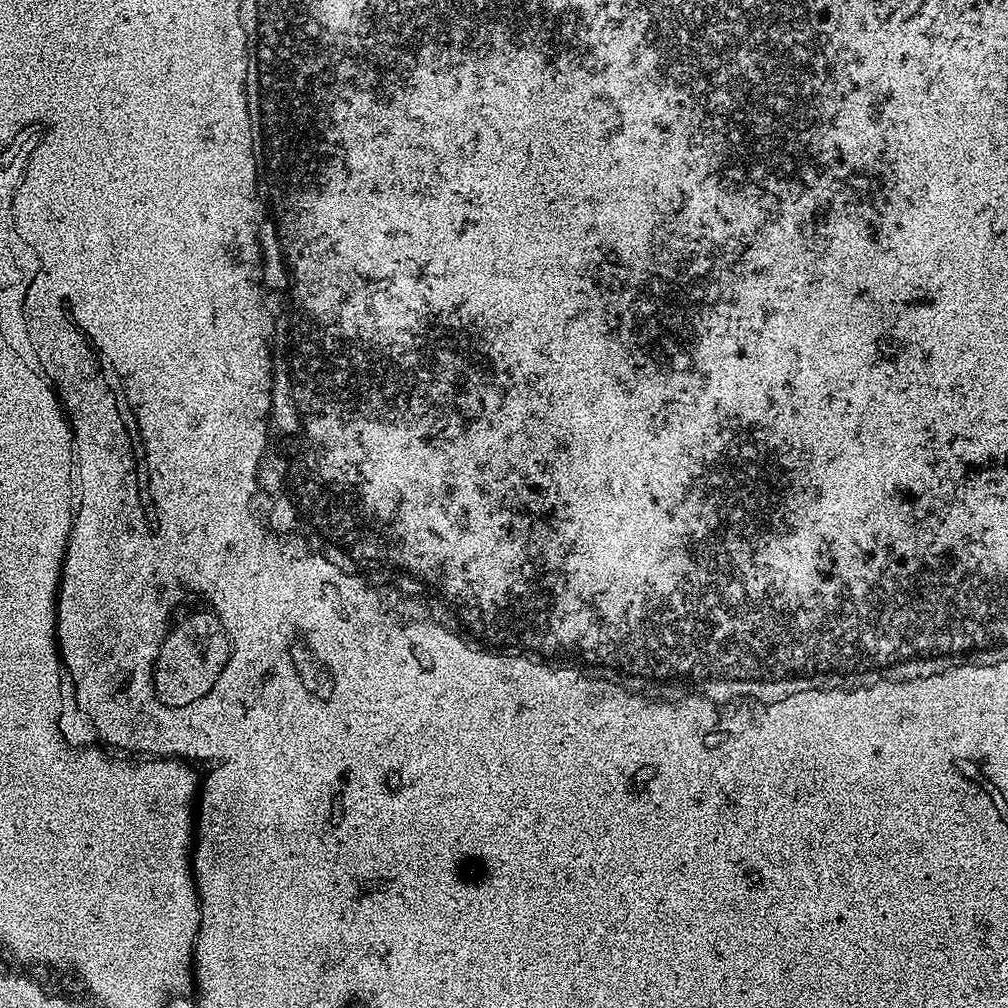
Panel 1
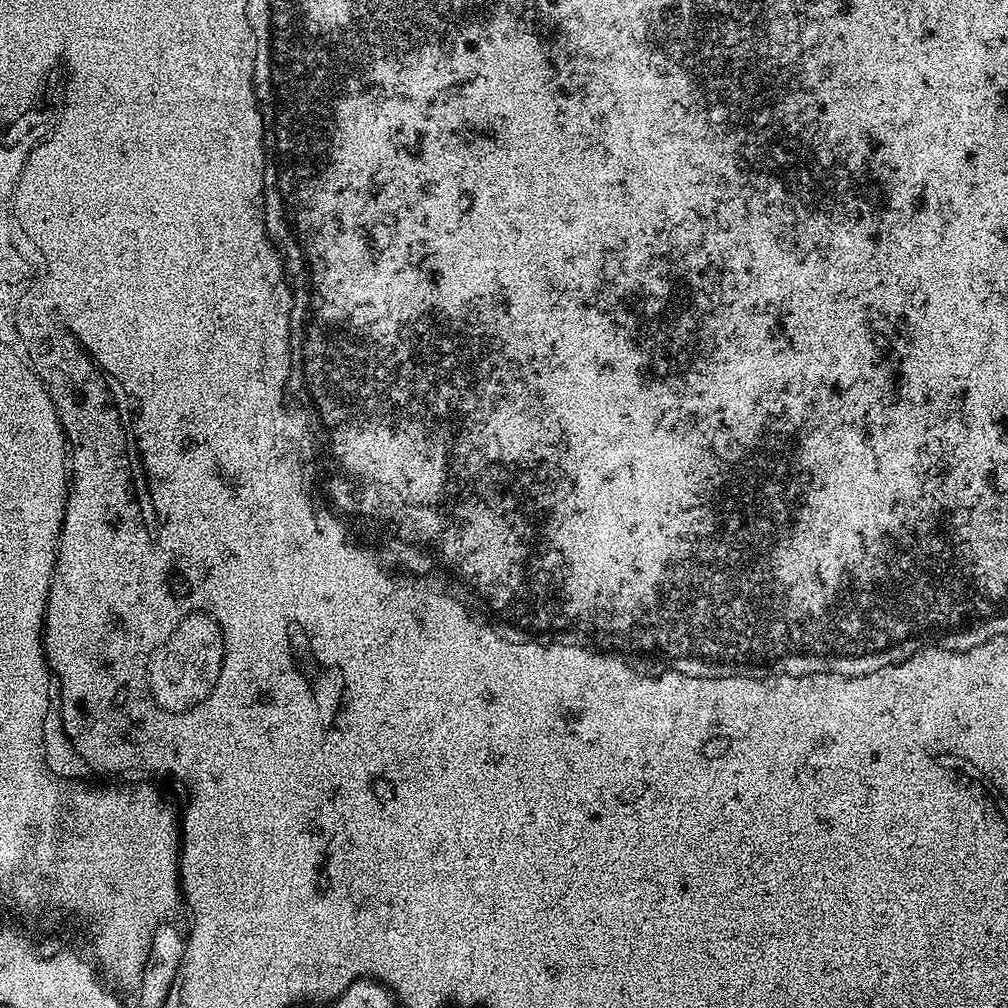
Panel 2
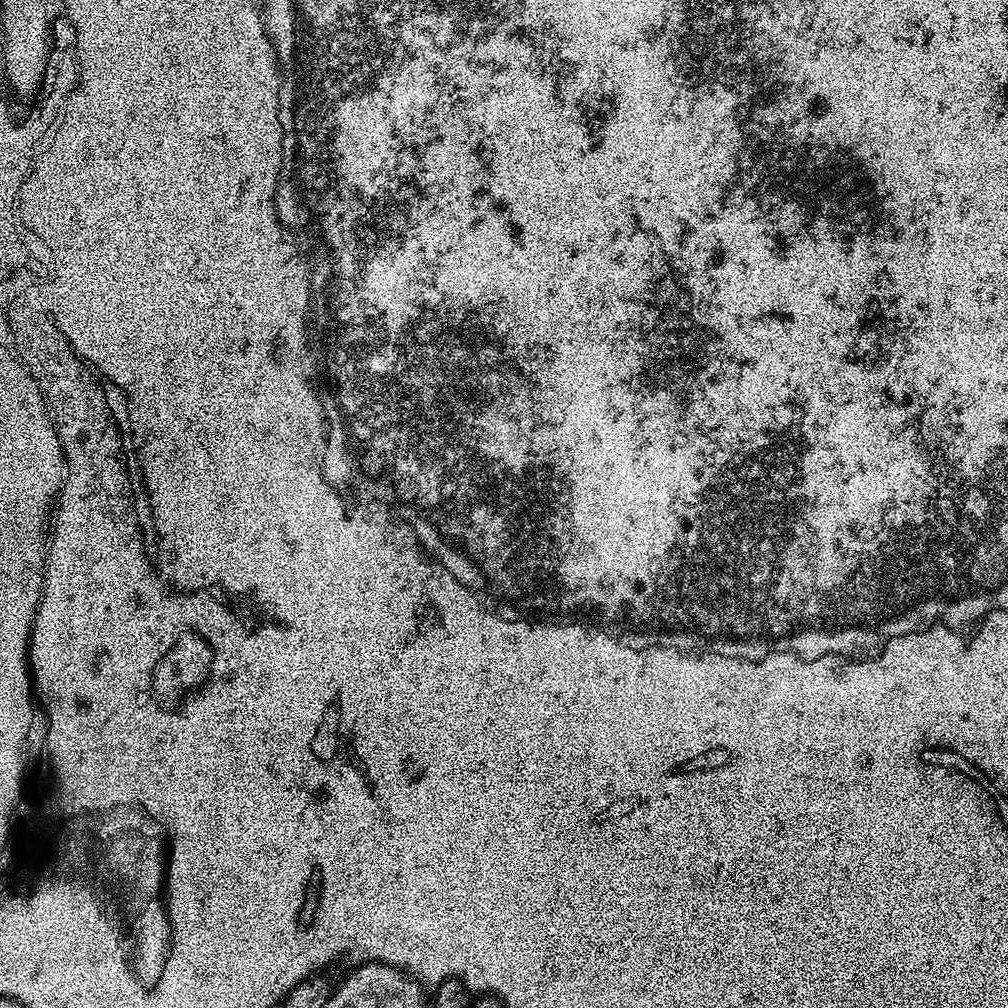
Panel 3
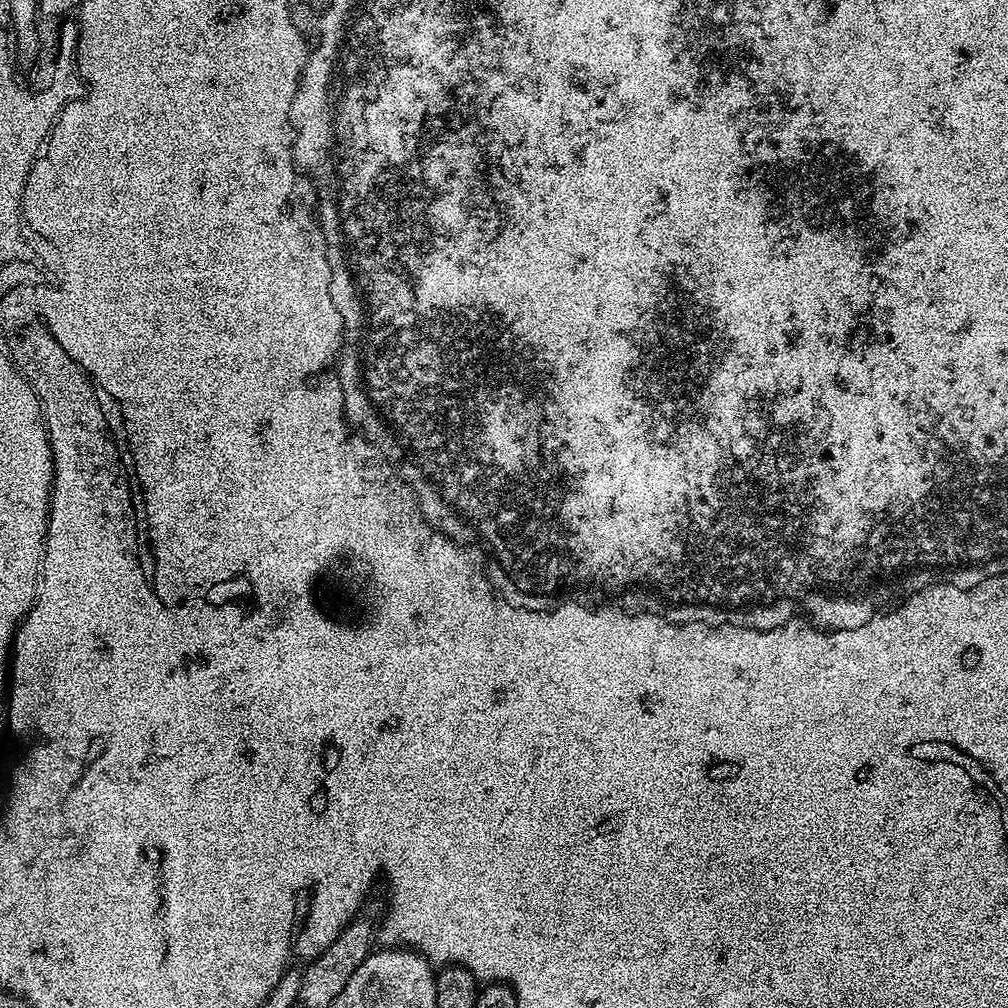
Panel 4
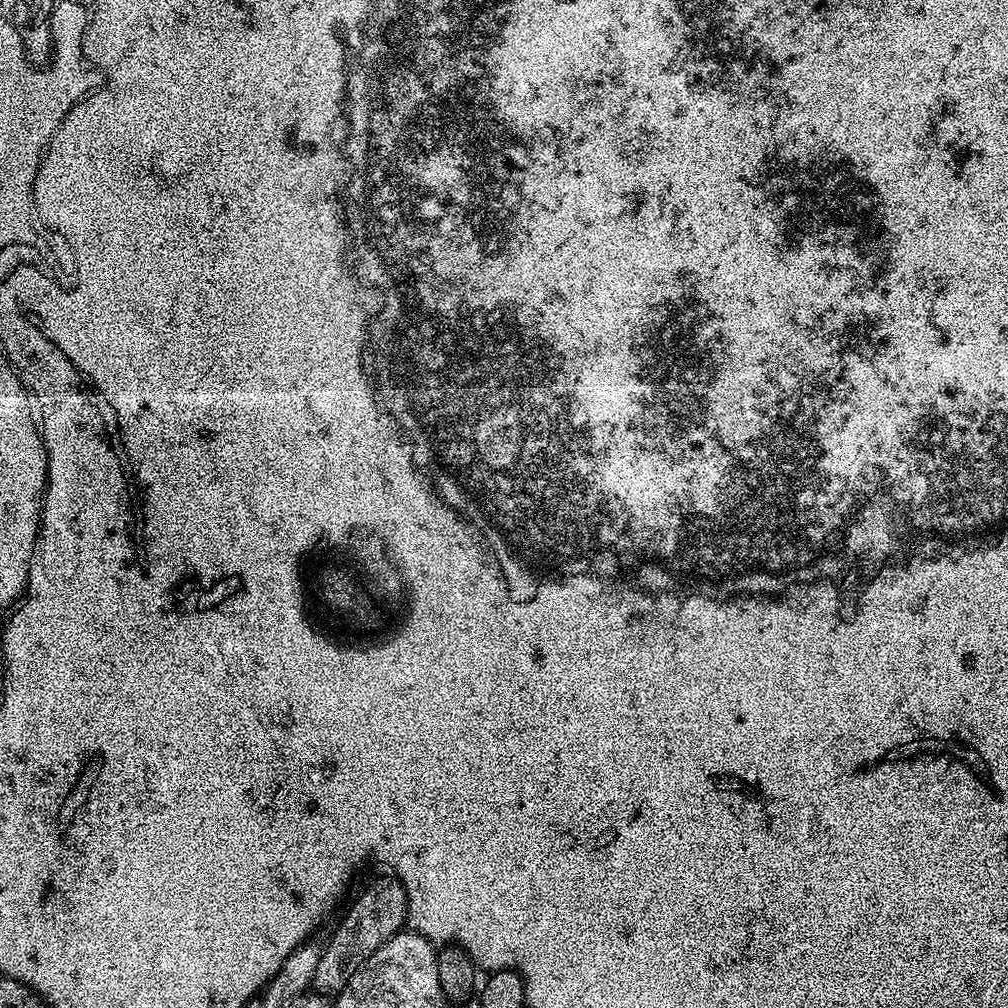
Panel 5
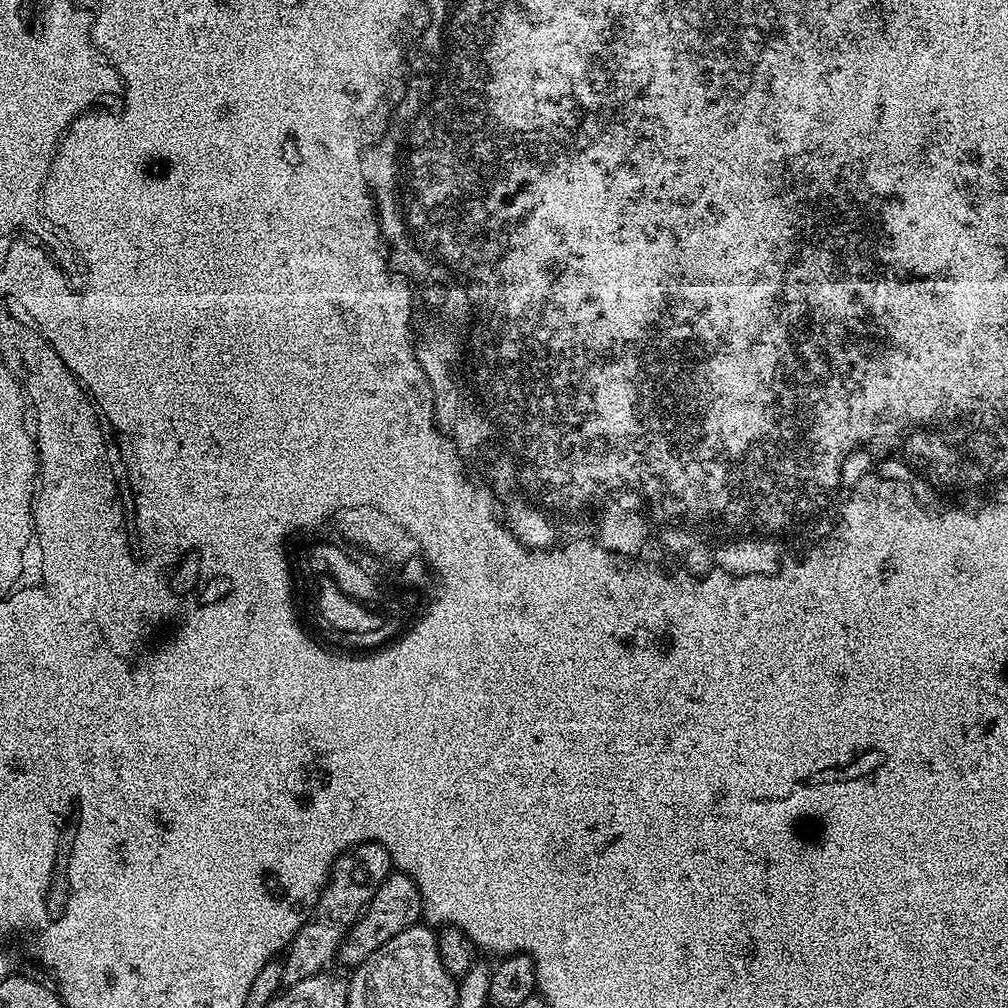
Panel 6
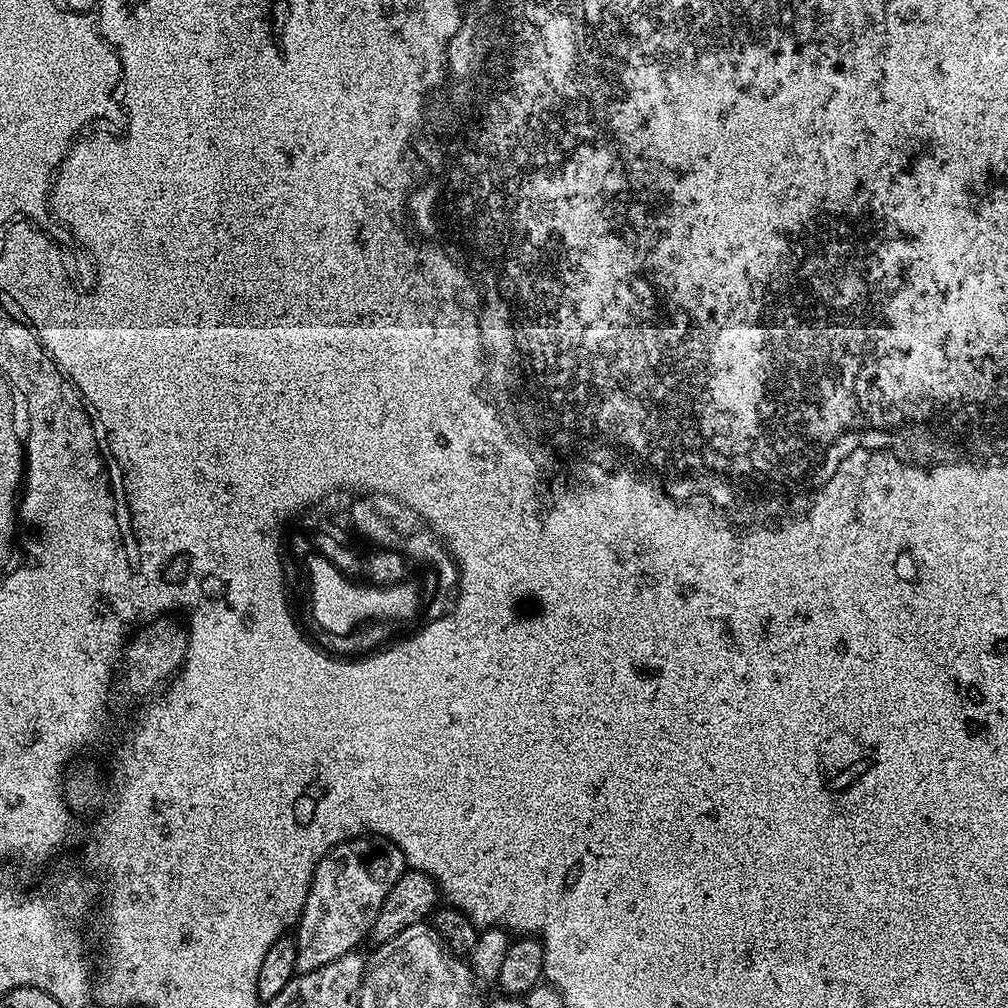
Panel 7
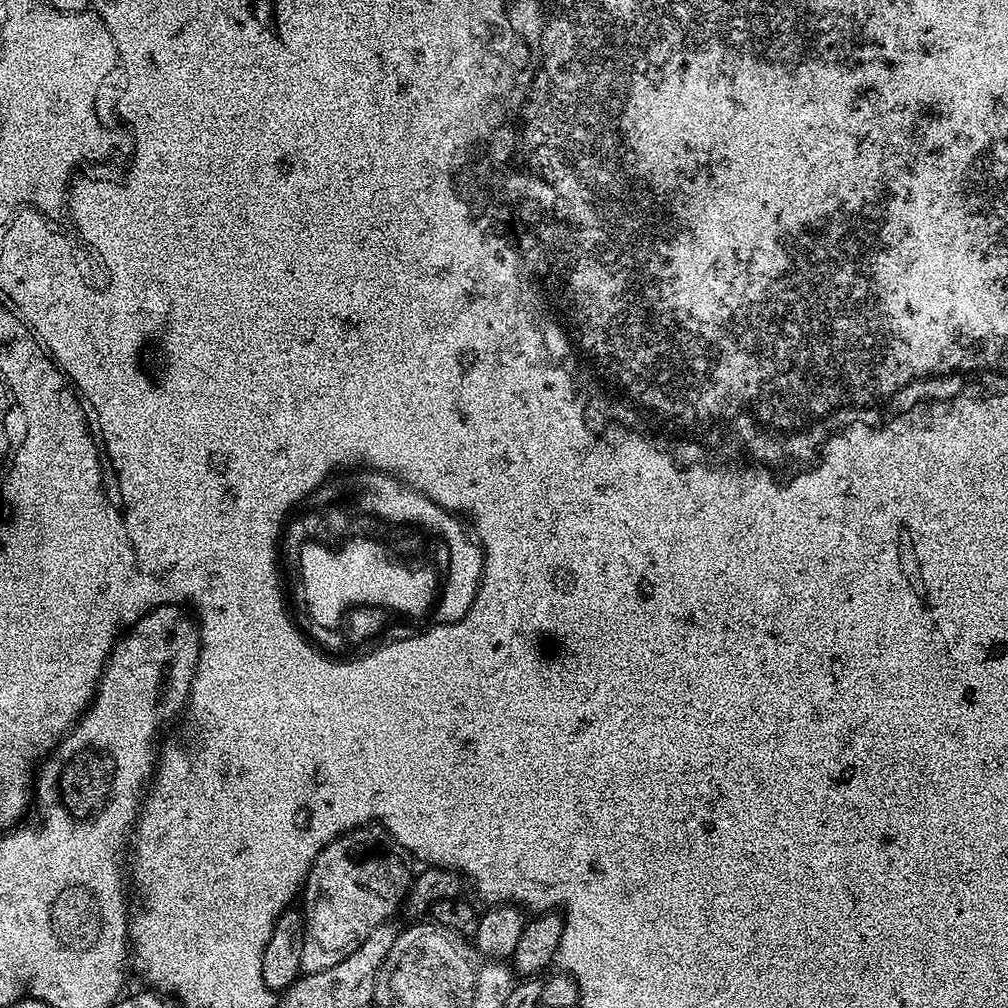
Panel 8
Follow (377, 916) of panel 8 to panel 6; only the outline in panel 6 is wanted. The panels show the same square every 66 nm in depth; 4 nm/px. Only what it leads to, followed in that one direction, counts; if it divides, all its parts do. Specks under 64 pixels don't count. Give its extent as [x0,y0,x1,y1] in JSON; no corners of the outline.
[282,842,393,985]

